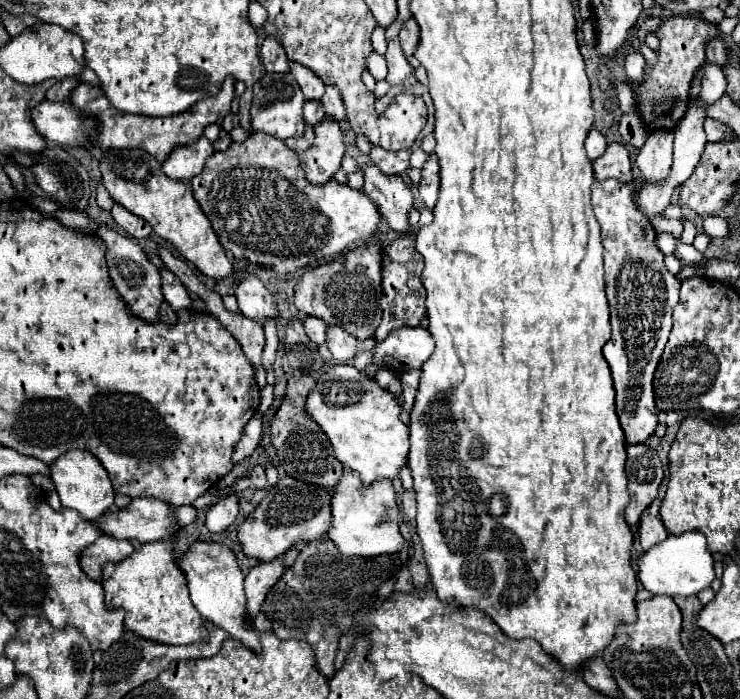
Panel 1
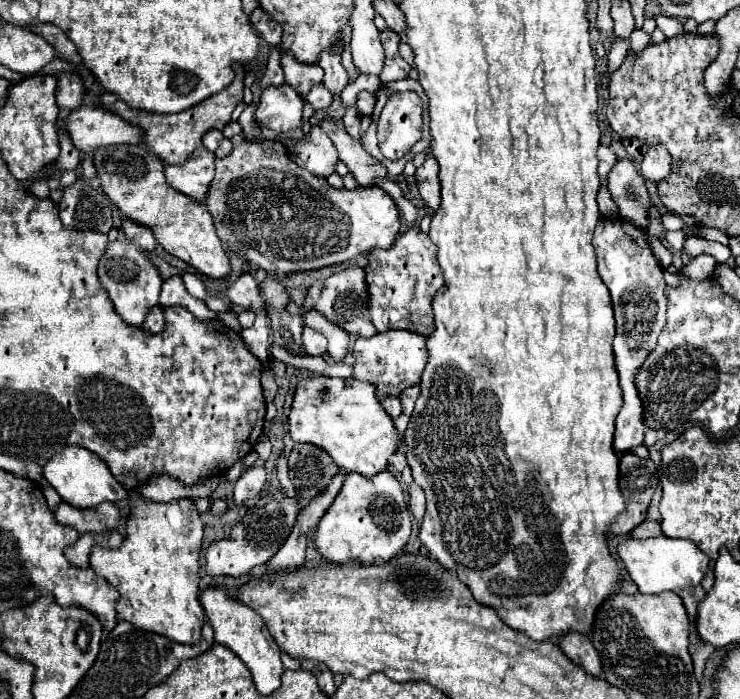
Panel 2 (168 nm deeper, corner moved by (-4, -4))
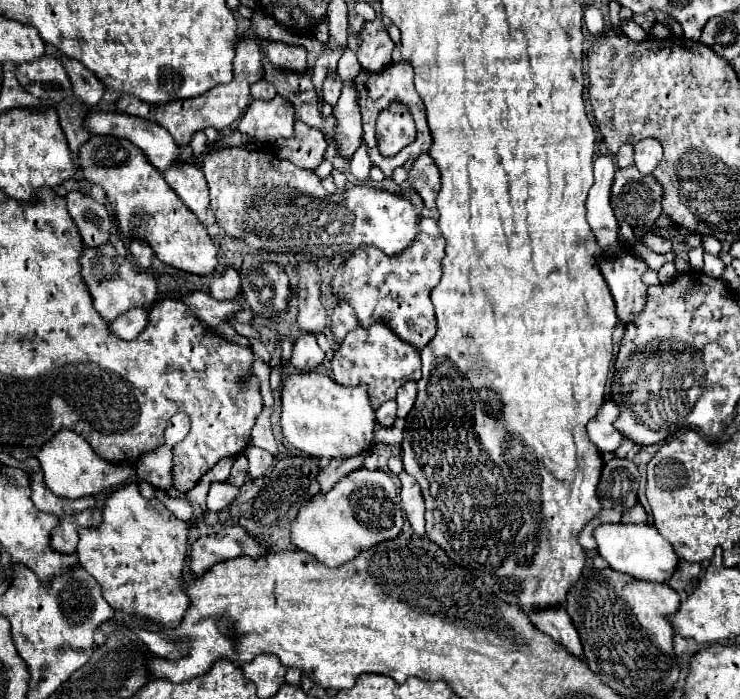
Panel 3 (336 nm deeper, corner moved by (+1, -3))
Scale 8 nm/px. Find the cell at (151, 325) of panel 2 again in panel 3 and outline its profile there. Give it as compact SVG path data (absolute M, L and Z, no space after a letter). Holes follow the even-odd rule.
M137 307L137 309L129 309L125 317L119 317L117 321L109 323L109 327L117 337L131 341L145 331L147 323L149 323L149 311L143 307Z

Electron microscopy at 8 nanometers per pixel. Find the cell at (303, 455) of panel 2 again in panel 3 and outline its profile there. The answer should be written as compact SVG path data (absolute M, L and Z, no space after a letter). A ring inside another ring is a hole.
M285 457L275 463L275 467L267 473L267 477L261 479L245 479L245 483L239 487L239 495L227 505L223 511L217 511L213 517L217 519L215 523L219 525L233 525L241 523L241 527L247 527L261 539L265 539L271 545L271 551L287 551L293 549L289 541L289 531L291 523L297 517L297 511L305 505L305 493L309 485L317 479L321 471L321 465L313 457ZM283 537L283 547L279 547Z

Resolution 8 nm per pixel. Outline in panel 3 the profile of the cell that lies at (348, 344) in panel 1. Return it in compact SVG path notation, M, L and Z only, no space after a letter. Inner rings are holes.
M299 263L299 315L297 323L303 331L309 333L325 333L329 331L327 325L327 311L321 305L321 293L319 293L319 271L313 263Z

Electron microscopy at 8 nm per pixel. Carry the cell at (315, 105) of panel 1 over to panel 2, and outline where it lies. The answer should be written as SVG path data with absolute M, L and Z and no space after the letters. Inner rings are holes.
M318 84L314 86L314 90L310 90L310 94L306 96L306 102L314 106L314 110L322 110L322 108L328 108L332 104L334 96L330 94L330 90L326 90L326 86Z

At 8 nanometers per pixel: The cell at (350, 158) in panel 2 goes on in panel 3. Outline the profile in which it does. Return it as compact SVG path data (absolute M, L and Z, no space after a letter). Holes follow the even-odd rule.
M263 57L263 77L275 85L277 93L281 93L285 99L293 103L297 119L331 135L331 139L335 141L335 127L337 127L335 115L325 117L319 111L319 97L313 93L313 85L309 85L307 73L299 75L299 73L277 69L269 63L267 57Z

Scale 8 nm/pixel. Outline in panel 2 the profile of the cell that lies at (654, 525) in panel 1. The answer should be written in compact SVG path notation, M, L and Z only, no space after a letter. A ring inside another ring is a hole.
M646 518L638 528L632 530L632 538L656 538L660 534L662 534L660 524L656 520L650 520L650 518Z

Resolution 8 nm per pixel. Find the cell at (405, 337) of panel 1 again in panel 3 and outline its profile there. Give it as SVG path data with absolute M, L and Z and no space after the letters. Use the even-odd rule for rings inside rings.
M371 325L369 329L357 327L335 351L331 369L335 381L345 387L357 387L361 383L367 385L371 407L377 409L383 401L395 399L397 389L407 381L417 381L417 377L421 377L421 359L417 353L419 351L415 347L401 341L387 325Z

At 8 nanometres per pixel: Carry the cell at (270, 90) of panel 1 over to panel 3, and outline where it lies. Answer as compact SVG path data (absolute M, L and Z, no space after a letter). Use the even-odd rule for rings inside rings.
M275 95L271 101L253 101L239 119L237 129L261 143L273 143L281 137L291 137L293 123L293 105L285 97Z

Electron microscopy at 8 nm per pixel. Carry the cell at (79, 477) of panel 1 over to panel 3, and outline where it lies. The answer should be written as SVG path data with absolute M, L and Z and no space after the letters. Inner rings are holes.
M61 429L61 433L57 433L57 437L53 437L53 441L45 443L41 447L41 451L37 453L37 459L41 463L41 469L45 473L45 483L47 487L65 499L79 499L79 497L89 497L89 495L97 495L103 491L113 491L115 487L119 487L121 483L129 481L133 477L133 469L129 469L129 465L113 465L103 461L91 445L87 445L85 439L81 439L77 433L69 431L69 429Z

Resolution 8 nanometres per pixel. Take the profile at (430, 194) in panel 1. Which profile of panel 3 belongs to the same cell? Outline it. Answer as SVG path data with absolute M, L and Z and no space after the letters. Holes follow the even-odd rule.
M423 153L415 159L407 181L423 197L425 207L435 209L435 197L439 193L441 181L439 181L439 169L437 169L435 161L429 157L429 153Z

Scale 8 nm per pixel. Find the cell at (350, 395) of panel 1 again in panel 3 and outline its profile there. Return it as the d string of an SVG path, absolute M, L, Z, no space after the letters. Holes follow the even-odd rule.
M295 373L289 375L281 391L281 431L283 437L315 459L357 457L375 443L377 417L369 403L365 385L343 387L323 373Z

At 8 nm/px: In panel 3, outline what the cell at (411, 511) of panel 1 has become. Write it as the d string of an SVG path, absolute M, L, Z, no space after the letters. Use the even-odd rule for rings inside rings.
M405 471L399 473L399 479L401 479L401 501L403 501L405 515L413 527L413 531L423 535L425 533L425 519L423 519L425 505L423 505L423 497L421 497L421 487Z

